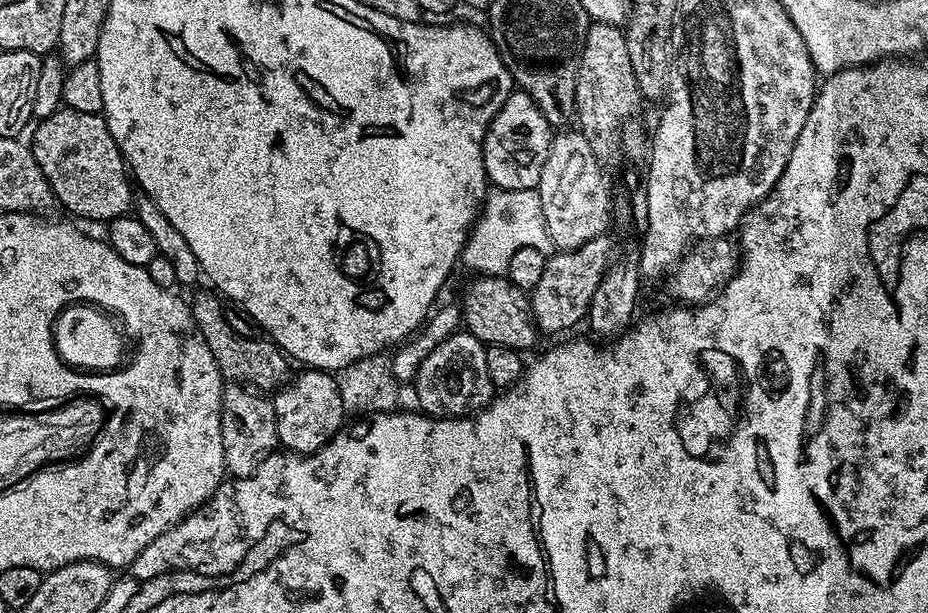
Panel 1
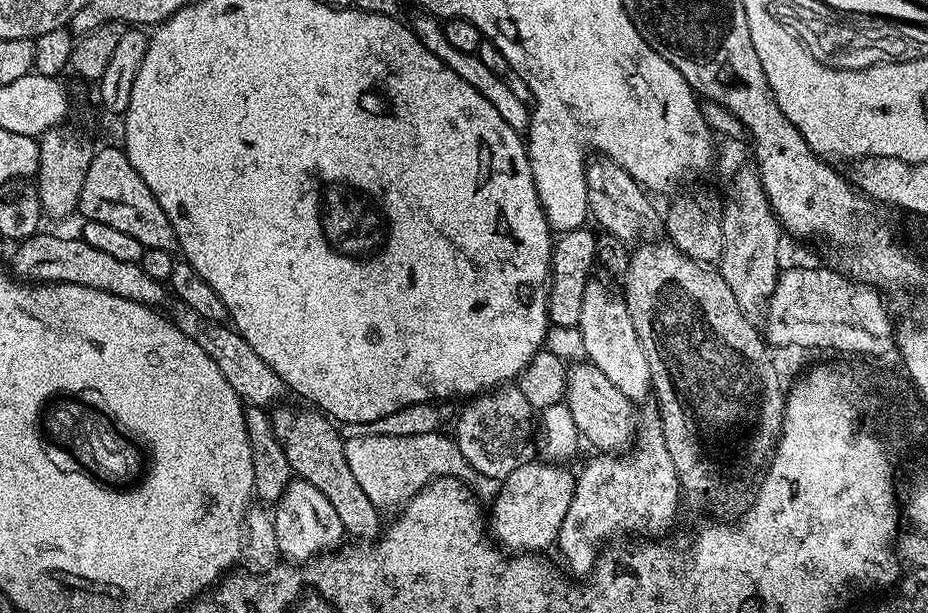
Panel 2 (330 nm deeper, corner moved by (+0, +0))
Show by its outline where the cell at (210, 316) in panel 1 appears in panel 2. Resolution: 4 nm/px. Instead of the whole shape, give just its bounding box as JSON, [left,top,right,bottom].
[271,406,382,542]

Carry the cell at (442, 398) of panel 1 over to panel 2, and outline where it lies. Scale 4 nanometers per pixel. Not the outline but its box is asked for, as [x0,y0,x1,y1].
[454,386,534,482]

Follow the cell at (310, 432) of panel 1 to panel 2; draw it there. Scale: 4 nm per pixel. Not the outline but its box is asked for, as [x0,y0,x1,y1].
[274,478,346,565]

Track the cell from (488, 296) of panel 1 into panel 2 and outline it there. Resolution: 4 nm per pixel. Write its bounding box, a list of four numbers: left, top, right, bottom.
[564,362,638,454]

